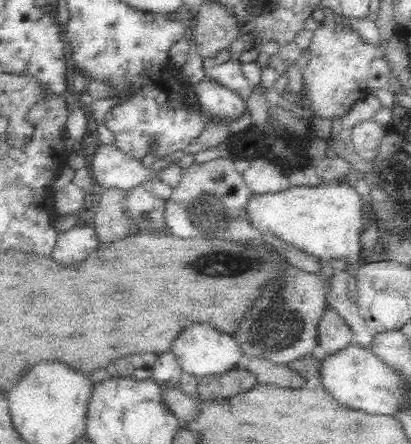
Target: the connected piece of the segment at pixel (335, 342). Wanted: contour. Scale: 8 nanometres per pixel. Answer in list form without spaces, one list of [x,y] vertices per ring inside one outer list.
[[[327,307],[318,325],[319,342],[318,354],[326,354],[341,349],[353,342],[353,332],[347,320],[335,308]]]

